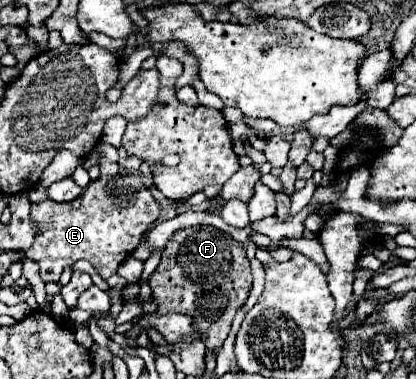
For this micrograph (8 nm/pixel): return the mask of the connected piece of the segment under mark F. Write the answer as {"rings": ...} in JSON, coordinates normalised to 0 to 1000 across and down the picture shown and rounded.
{"rings":[[[469,594],[416,615],[387,673],[387,694],[363,720],[353,747],[363,757],[363,789],[377,805],[368,831],[401,831],[406,821],[459,831],[459,842],[469,842],[469,873],[478,873],[478,894],[498,905],[493,937],[502,937],[531,921],[536,900],[550,884],[565,826],[584,810],[603,768],[603,710],[599,710],[599,683],[589,678],[589,652],[579,641],[570,641],[560,625],[507,594]]]}

